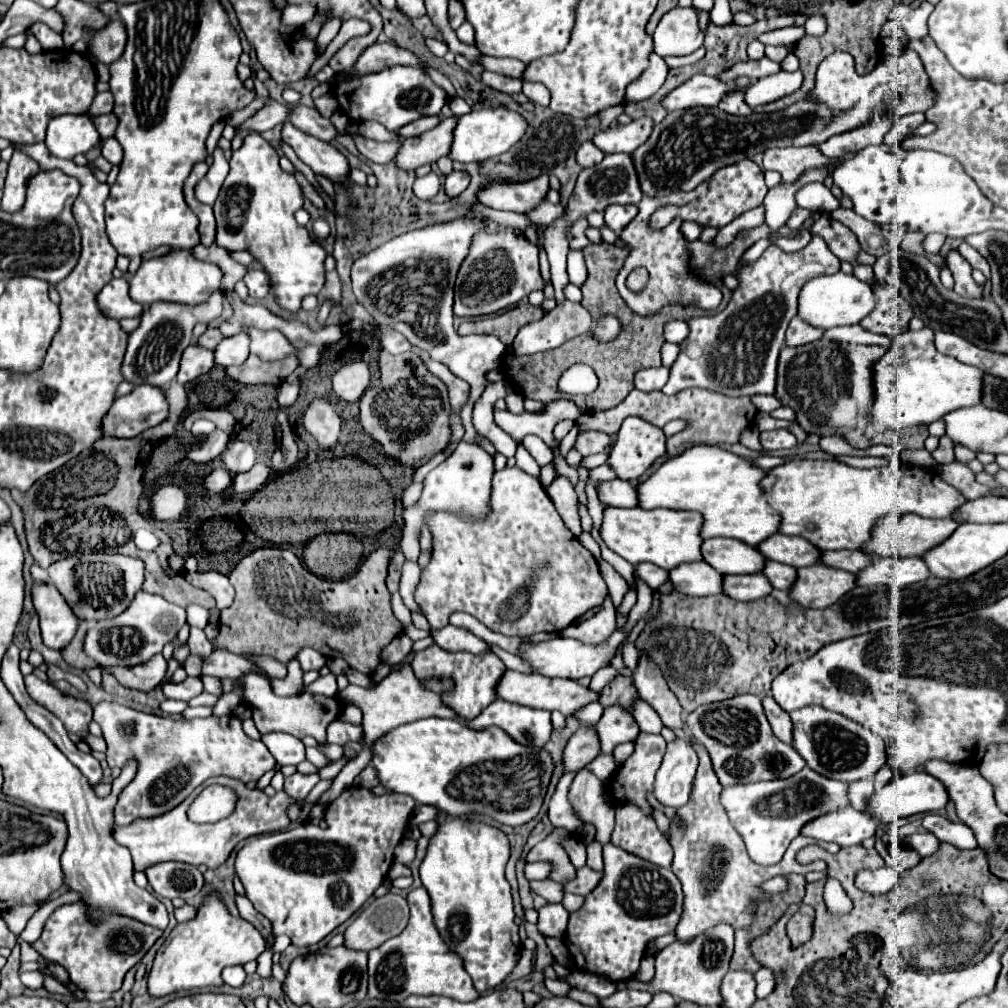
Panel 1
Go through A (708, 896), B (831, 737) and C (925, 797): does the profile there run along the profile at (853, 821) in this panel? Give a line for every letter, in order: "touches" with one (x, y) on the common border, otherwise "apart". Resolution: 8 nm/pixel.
A: touches (820, 840)
B: apart
C: touches (871, 817)

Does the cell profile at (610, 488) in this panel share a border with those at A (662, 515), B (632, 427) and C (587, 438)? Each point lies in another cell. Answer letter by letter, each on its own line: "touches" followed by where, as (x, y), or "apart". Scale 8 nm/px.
A: touches (623, 507)
B: touches (625, 480)
C: apart

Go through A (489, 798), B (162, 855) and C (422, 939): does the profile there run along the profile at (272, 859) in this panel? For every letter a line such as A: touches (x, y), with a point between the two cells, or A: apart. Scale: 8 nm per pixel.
A: touches (406, 795)
B: touches (281, 830)
C: apart

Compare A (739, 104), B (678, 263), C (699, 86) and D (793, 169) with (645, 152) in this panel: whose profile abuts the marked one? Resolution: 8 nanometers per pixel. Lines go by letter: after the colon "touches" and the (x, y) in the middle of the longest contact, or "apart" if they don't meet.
A: touches (732, 114)
B: touches (675, 191)
C: touches (693, 107)
D: touches (789, 146)

